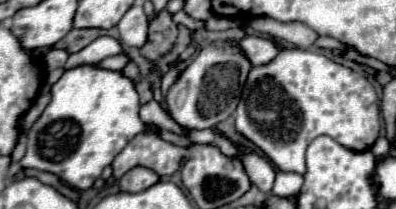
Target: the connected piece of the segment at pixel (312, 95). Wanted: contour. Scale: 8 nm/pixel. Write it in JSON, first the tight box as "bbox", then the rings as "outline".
{"bbox":[234,48,380,172],"outline":[[[286,48],[270,64],[250,70],[234,112],[236,128],[252,140],[282,172],[306,172],[306,148],[318,136],[330,136],[348,150],[370,150],[380,134],[380,108],[366,76],[334,60]]]}

